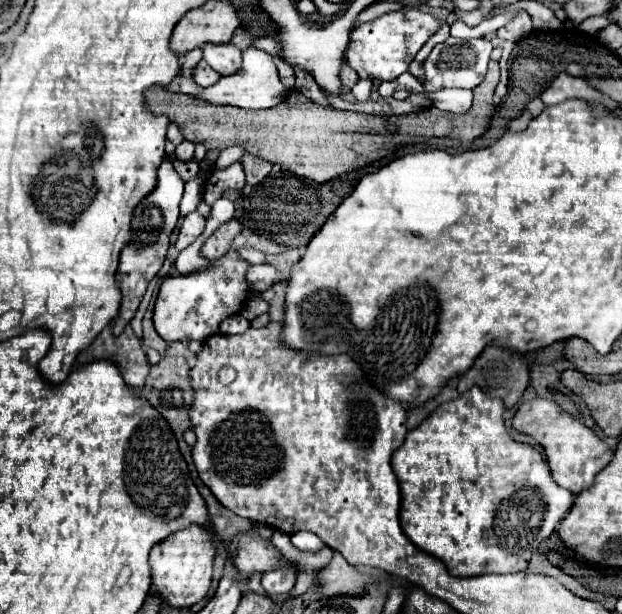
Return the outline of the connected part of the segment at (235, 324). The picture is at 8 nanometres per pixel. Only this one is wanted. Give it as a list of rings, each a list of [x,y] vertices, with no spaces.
[[[235,314],[235,316],[229,316],[227,320],[221,322],[221,332],[223,334],[243,334],[251,328],[251,322],[247,318],[243,318],[241,314]]]

